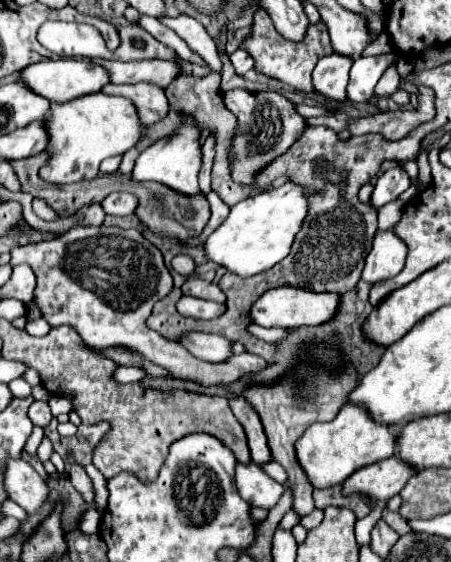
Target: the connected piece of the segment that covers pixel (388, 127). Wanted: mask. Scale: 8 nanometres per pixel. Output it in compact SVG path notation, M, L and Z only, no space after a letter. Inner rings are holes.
M418 87L418 109L412 111L388 111L364 119L354 119L350 123L352 135L380 133L386 141L398 141L406 137L414 127L434 119L434 91L428 87Z

